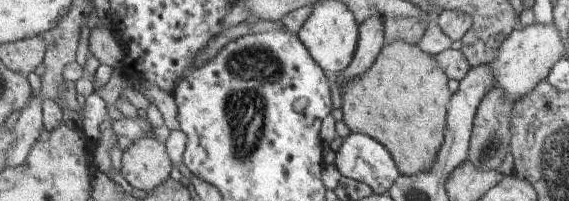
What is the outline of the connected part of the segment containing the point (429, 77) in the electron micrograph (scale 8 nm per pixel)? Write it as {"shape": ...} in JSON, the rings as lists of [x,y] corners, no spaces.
{"shape":[[[397,40],[390,44],[385,44],[375,63],[365,73],[354,77],[344,85],[344,89],[341,92],[342,107],[340,107],[343,113],[342,121],[349,127],[351,132],[370,135],[372,138],[380,141],[384,146],[387,146],[394,160],[398,163],[397,167],[400,169],[402,175],[412,176],[418,174],[423,170],[428,170],[436,162],[439,150],[446,140],[447,114],[453,97],[451,89],[449,89],[449,79],[450,77],[446,74],[446,71],[439,65],[437,56],[427,53],[419,43]]]}

